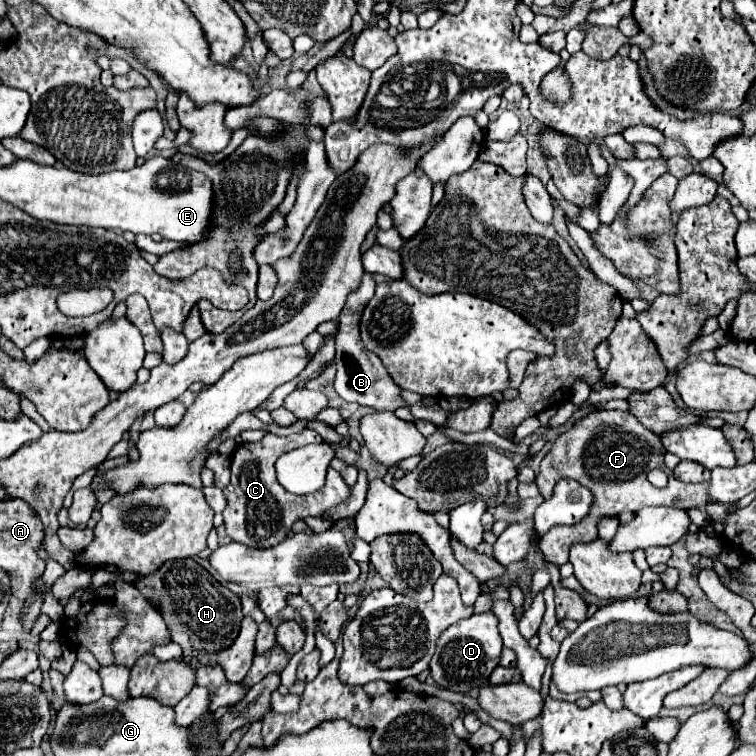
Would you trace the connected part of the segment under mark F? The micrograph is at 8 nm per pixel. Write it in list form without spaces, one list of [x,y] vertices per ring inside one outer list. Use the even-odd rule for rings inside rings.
[[[597,411],[597,413],[591,413],[589,417],[585,417],[585,419],[581,419],[581,421],[577,423],[577,425],[573,425],[573,427],[571,427],[571,429],[569,429],[567,433],[563,433],[563,435],[561,435],[561,437],[559,437],[559,439],[557,439],[557,441],[553,443],[553,449],[549,451],[549,455],[547,455],[547,457],[545,457],[543,461],[541,461],[541,467],[539,467],[539,475],[537,475],[537,479],[535,479],[535,483],[537,483],[537,487],[539,487],[539,491],[541,491],[541,495],[543,495],[545,499],[547,499],[547,497],[549,497],[549,495],[553,493],[553,485],[557,483],[557,479],[563,479],[563,477],[571,477],[571,479],[575,479],[575,481],[579,481],[581,485],[585,485],[587,489],[591,489],[591,493],[595,495],[595,503],[593,503],[593,507],[591,507],[591,513],[589,513],[589,515],[587,515],[587,517],[585,517],[585,519],[583,519],[581,523],[577,523],[577,525],[571,525],[571,527],[553,527],[553,529],[551,529],[549,533],[545,533],[545,535],[541,535],[541,539],[539,539],[539,549],[541,549],[541,553],[545,555],[545,559],[547,559],[547,561],[551,561],[551,563],[555,563],[555,565],[565,565],[565,563],[567,563],[567,555],[569,555],[569,549],[571,549],[571,545],[575,545],[575,543],[591,543],[591,541],[595,541],[595,539],[597,539],[597,525],[595,525],[595,523],[597,523],[597,519],[599,519],[599,517],[603,517],[603,515],[613,515],[613,517],[615,517],[615,515],[619,515],[619,513],[621,513],[621,511],[625,511],[625,509],[629,509],[631,513],[635,513],[635,511],[639,511],[639,509],[643,509],[643,507],[653,507],[653,505],[655,505],[655,507],[659,507],[659,505],[673,505],[673,507],[681,507],[681,509],[693,509],[693,507],[699,507],[699,505],[705,505],[705,503],[707,503],[707,499],[709,499],[709,497],[707,497],[707,483],[699,483],[699,485],[687,485],[687,483],[681,483],[681,481],[677,481],[677,479],[675,479],[675,477],[671,475],[671,471],[669,471],[669,469],[667,469],[667,467],[663,465],[663,455],[665,455],[665,449],[663,449],[663,445],[661,445],[661,439],[659,439],[657,435],[653,435],[653,431],[647,431],[647,427],[641,427],[641,423],[637,421],[637,417],[633,417],[633,415],[629,415],[629,413],[625,413],[625,411]],[[655,467],[659,467],[659,469],[663,469],[665,473],[669,471],[669,473],[667,473],[667,475],[669,475],[669,485],[667,485],[665,489],[657,489],[657,487],[653,487],[653,485],[651,485],[651,483],[647,481],[647,471],[651,471],[651,469],[655,469]]]

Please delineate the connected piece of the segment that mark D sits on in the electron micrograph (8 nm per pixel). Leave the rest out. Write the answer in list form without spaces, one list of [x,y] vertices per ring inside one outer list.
[[[491,611],[471,615],[469,619],[453,623],[439,635],[433,661],[429,663],[431,677],[441,689],[449,689],[455,693],[469,693],[489,683],[489,675],[499,665],[501,649],[503,641],[497,629],[497,617]]]

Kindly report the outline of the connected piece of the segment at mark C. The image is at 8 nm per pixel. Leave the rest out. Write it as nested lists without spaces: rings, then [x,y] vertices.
[[[303,429],[297,435],[289,435],[289,437],[267,435],[257,443],[241,443],[237,447],[237,451],[231,457],[231,483],[223,489],[227,499],[227,507],[223,511],[225,529],[233,541],[257,549],[273,547],[287,537],[291,525],[297,519],[319,517],[325,509],[335,507],[349,497],[349,487],[345,485],[341,475],[331,467],[327,470],[325,485],[311,495],[293,495],[277,483],[273,465],[285,451],[303,447],[307,443],[321,443],[321,441],[323,439],[317,431]]]

